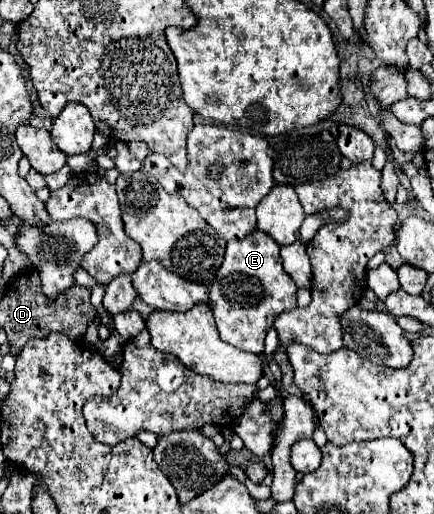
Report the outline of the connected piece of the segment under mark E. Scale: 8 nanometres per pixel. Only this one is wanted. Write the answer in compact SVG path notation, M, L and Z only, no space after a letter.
M253 231L241 241L229 241L225 261L217 271L209 293L221 339L243 351L259 355L263 351L267 329L273 325L275 317L297 307L295 293L297 285L283 269L279 243L275 243L269 235Z

